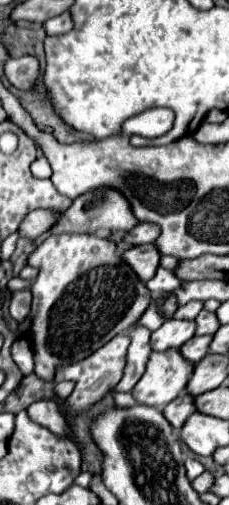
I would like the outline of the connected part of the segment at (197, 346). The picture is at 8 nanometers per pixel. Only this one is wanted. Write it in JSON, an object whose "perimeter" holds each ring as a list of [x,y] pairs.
{"perimeter":[[[209,334],[209,336],[195,336],[193,340],[185,342],[179,350],[181,350],[181,354],[185,354],[187,360],[199,362],[199,360],[203,360],[203,358],[209,354],[209,344],[211,344],[211,340],[213,340],[211,334]]]}

